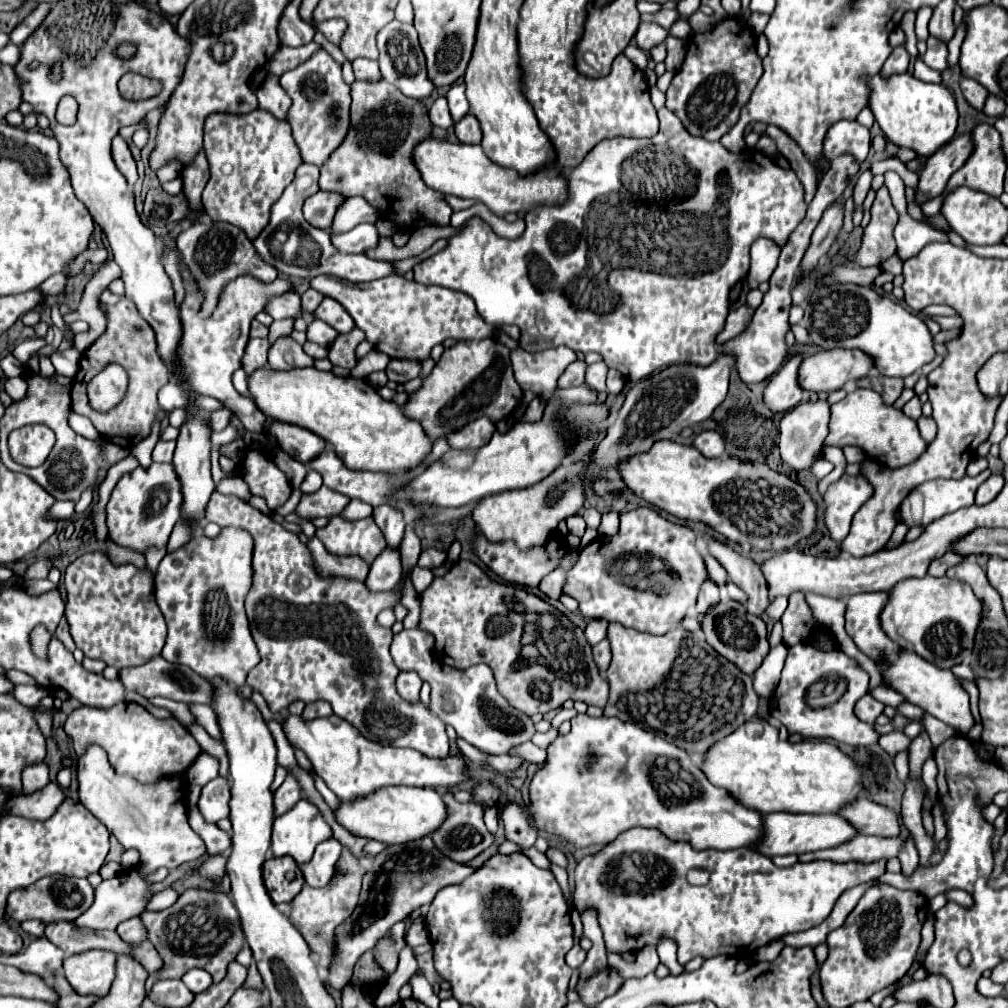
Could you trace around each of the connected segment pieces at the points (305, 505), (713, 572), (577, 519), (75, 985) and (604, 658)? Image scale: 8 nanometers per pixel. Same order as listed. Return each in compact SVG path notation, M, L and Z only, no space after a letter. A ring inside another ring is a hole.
M321 486L317 492L311 492L309 496L301 496L295 514L303 520L313 520L313 518L321 518L321 516L337 516L345 506L349 504L349 498L345 494L333 492L327 486Z
M705 560L705 564L707 564L707 570L709 570L709 578L717 586L727 584L727 572L725 572L725 568L721 568L721 564L717 560Z
M581 514L569 516L567 518L567 526L569 526L569 532L575 534L575 536L583 536L583 532L585 532L585 520L583 520Z
M89 950L63 960L65 978L77 994L105 996L115 980L117 956L107 950Z
M603 640L599 644L593 646L593 660L597 660L597 668L601 668L601 674L605 674L609 662L611 662L611 656L609 656L609 642Z

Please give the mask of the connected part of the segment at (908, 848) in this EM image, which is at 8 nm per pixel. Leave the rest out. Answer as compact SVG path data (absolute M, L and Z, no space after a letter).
M907 836L905 840L905 848L901 848L901 856L899 856L901 864L903 864L903 872L905 874L911 874L917 864L919 864L919 858L917 858L917 848L913 844L913 836Z

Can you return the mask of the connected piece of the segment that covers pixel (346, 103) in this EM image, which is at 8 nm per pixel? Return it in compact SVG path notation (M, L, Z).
M319 50L307 62L285 72L281 76L281 86L293 100L287 122L291 126L293 140L301 150L303 162L315 166L325 164L337 144L345 140L345 132L349 130L351 94L349 84L345 84L341 76L341 64L337 64L325 50Z

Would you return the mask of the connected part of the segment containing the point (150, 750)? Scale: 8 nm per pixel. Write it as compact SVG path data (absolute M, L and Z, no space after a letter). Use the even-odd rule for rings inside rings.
M121 702L105 710L81 706L69 714L65 732L73 738L75 752L83 752L87 744L99 744L109 754L109 764L117 772L133 776L141 784L151 784L159 776L173 776L201 754L197 740L177 720L159 720L135 702Z

